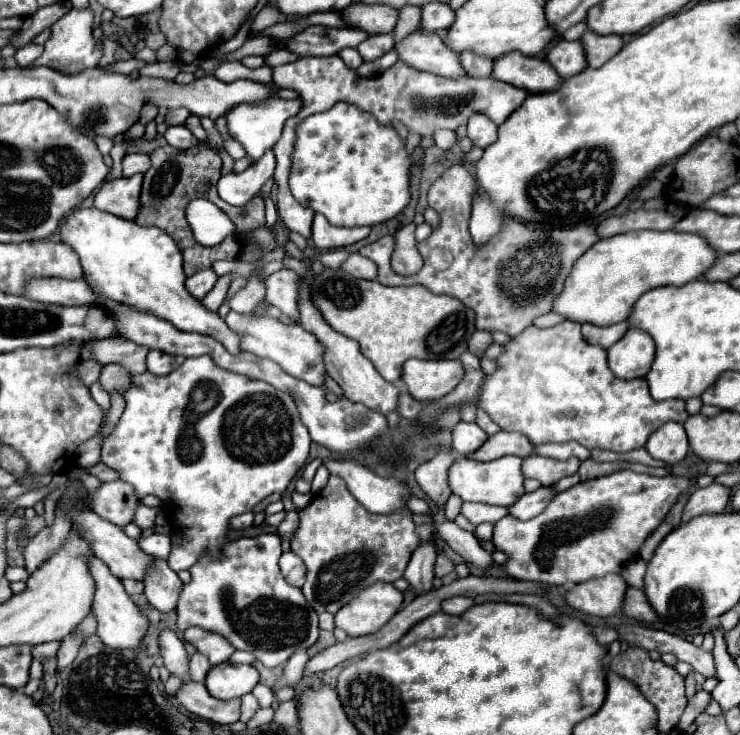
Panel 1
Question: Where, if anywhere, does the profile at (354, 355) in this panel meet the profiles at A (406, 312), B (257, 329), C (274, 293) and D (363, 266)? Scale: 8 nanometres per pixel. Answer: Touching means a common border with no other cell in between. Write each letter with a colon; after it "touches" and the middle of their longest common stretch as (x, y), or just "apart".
A: touches (347, 336)
B: touches (319, 341)
C: touches (298, 300)
D: apart

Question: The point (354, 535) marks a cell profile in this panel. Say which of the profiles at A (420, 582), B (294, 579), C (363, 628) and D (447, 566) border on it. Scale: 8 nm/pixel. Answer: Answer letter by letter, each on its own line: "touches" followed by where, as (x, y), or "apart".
A: touches (414, 549)
B: touches (302, 562)
C: touches (361, 592)
D: apart

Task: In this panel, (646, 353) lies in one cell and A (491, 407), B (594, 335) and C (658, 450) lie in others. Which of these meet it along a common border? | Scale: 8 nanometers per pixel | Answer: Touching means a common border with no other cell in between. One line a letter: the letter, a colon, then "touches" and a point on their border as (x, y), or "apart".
A: touches (615, 374)
B: touches (618, 339)
C: apart

